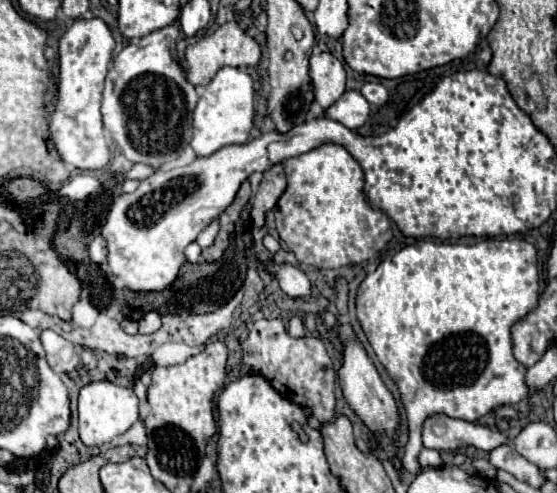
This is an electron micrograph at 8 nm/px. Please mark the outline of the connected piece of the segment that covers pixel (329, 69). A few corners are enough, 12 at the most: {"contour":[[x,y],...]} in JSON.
{"contour":[[331,52],[311,54],[315,100],[329,108],[345,92],[345,68]]}

